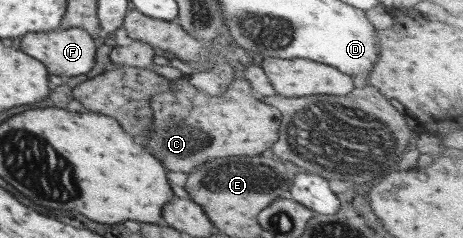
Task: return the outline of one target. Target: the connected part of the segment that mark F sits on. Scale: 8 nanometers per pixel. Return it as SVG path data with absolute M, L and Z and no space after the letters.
M69 28L61 32L39 32L39 34L27 34L21 40L21 50L35 60L41 60L51 74L68 77L87 74L95 66L95 52L97 46L93 37L81 28Z

